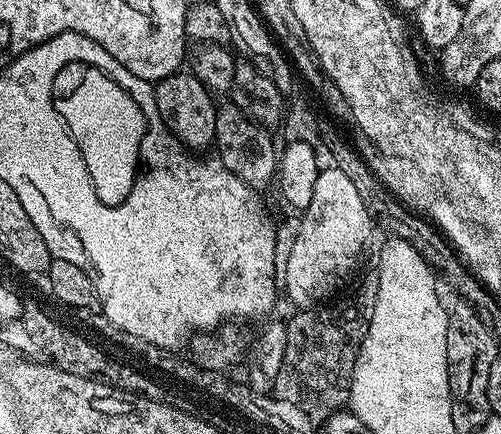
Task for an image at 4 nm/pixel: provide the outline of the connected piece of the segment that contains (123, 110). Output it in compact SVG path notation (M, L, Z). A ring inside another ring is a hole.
M89 74L83 86L77 90L77 94L71 98L71 102L67 100L61 104L61 112L71 122L77 146L83 148L87 156L91 174L95 178L97 192L101 193L102 200L105 200L105 203L118 203L122 197L132 193L133 183L139 174L141 142L147 127L147 116L135 103L133 96L127 94L115 81L109 82L99 74Z

